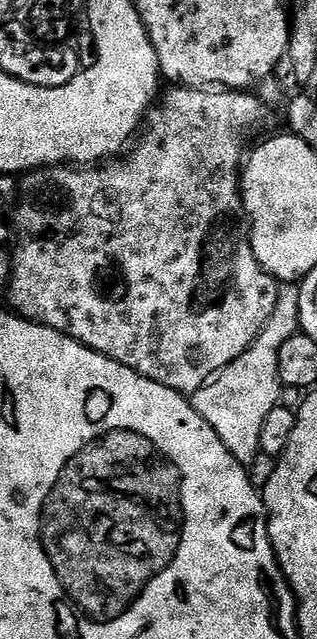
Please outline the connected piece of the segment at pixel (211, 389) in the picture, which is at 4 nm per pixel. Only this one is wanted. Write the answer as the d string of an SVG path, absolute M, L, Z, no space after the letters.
M287 283L279 290L279 298L270 319L265 323L261 335L233 363L229 363L221 371L213 374L208 381L189 400L197 415L217 431L217 439L225 443L229 455L237 459L243 466L250 466L254 457L260 456L261 426L265 423L269 411L281 404L279 392L285 386L279 379L277 371L277 355L281 351L281 343L285 339L300 332L299 327L299 291L294 284Z

